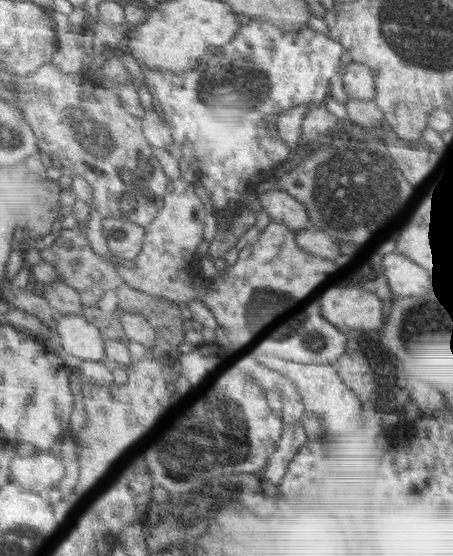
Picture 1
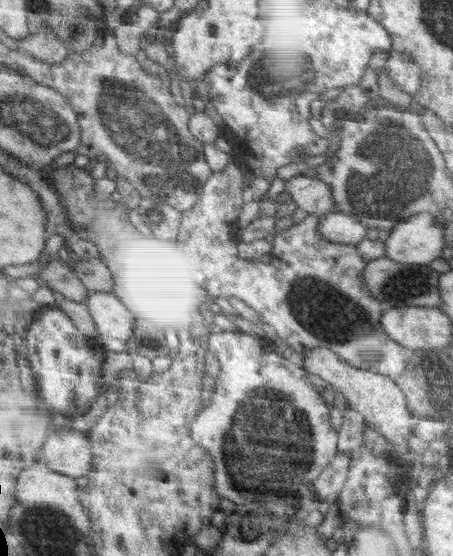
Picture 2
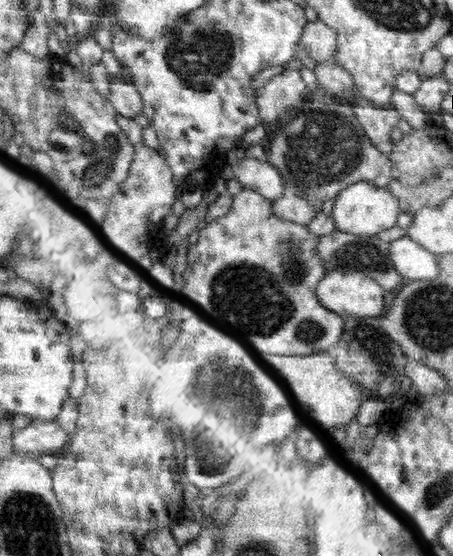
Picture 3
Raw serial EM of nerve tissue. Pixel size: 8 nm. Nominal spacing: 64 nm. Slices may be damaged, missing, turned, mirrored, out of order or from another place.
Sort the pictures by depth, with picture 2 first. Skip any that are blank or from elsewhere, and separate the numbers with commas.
2, 1, 3

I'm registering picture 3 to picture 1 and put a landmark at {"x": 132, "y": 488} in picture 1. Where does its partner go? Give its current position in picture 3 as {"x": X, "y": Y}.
{"x": 162, "y": 487}

